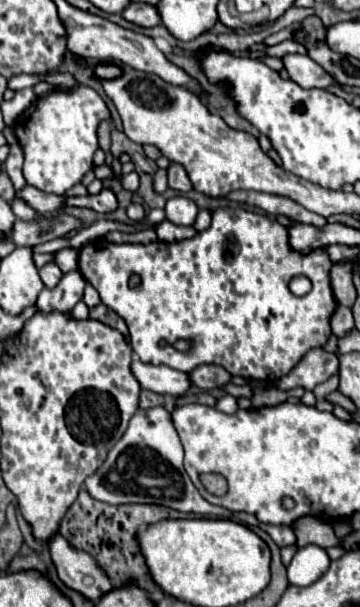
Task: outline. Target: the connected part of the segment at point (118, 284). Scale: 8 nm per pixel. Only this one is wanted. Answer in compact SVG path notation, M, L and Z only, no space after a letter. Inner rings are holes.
M219 207L213 211L211 227L193 239L177 243L155 241L149 245L119 245L99 237L83 245L79 251L79 273L97 289L103 305L125 319L131 347L143 363L167 365L185 373L203 363L213 363L225 367L231 375L255 381L269 379L269 383L287 375L309 349L321 347L329 339L329 319L335 311L329 267L327 251L313 251L313 255L297 259L297 255L285 247L285 227L273 217L231 207ZM131 275L141 279L137 287L129 287ZM295 275L305 275L313 283L313 289L303 297L295 297L287 287L289 279ZM161 339L169 345L161 347ZM177 339L189 341L191 347L187 351L175 351L171 345Z

